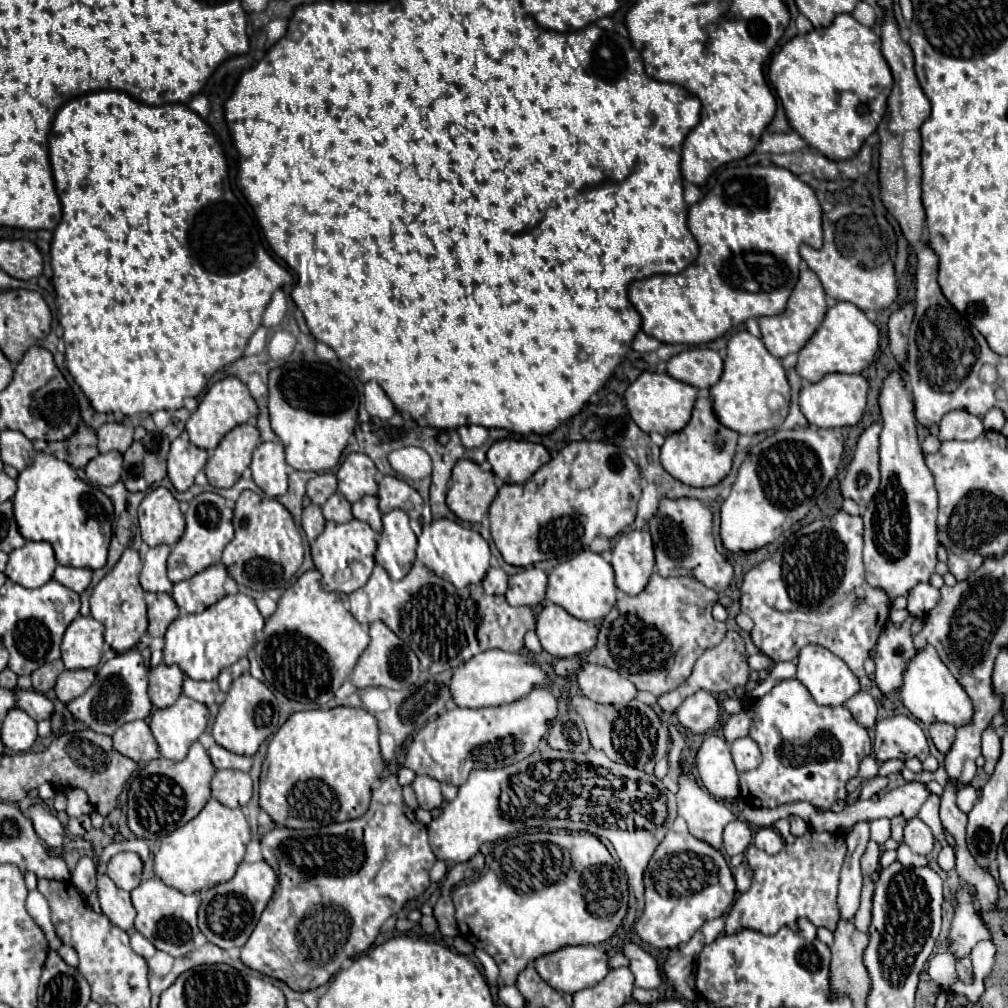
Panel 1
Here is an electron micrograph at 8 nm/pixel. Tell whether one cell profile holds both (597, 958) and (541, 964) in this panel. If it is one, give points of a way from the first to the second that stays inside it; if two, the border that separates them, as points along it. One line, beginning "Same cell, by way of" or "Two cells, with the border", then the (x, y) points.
Same cell, by way of (569, 954)

